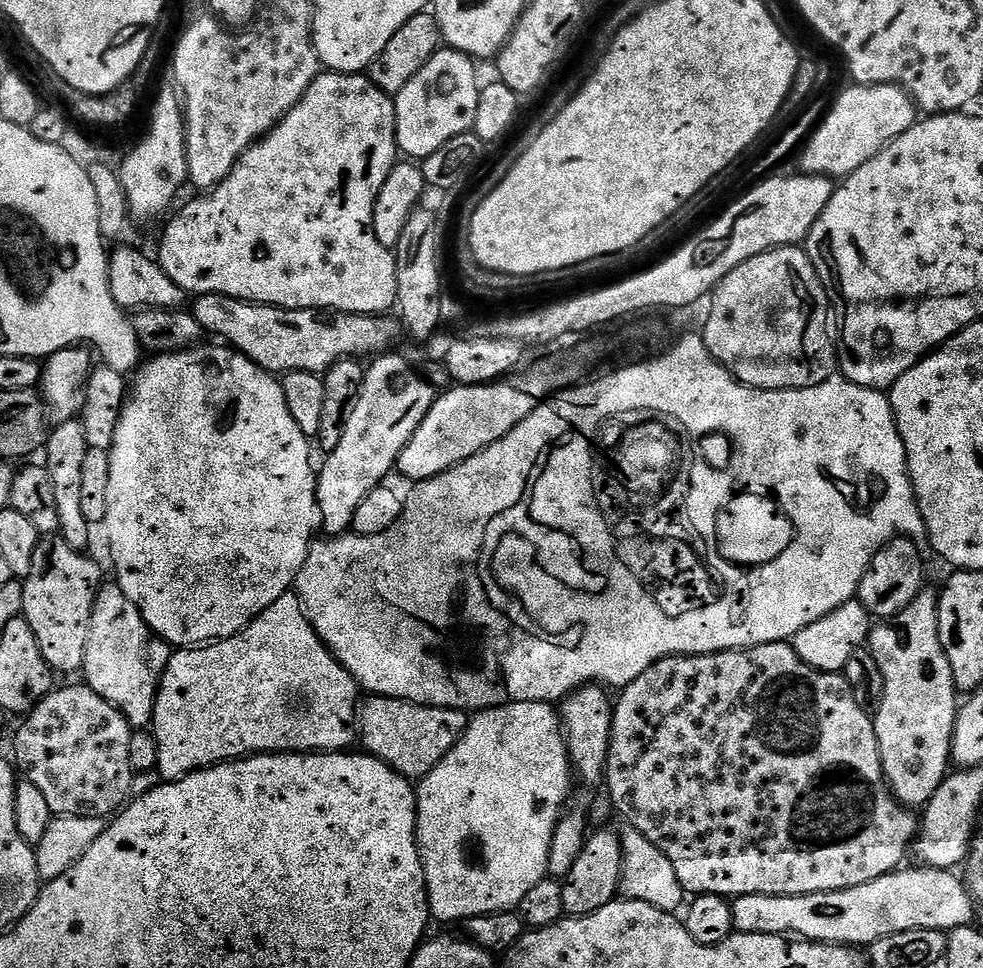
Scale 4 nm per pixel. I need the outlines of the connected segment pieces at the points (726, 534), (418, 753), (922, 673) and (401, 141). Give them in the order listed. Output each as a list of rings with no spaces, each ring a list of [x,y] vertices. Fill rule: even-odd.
[[[761,494],[735,496],[729,501],[721,507],[714,520],[718,539],[721,540],[719,550],[729,563],[756,565],[779,555],[789,541],[790,520],[776,511],[775,499]]]
[[[369,695],[361,699],[357,707],[356,731],[363,751],[369,756],[377,756],[398,774],[407,776],[413,782],[419,782],[426,774],[430,774],[430,770],[434,770],[434,766],[438,766],[438,762],[442,762],[442,758],[446,758],[446,754],[450,754],[458,738],[462,738],[469,719],[469,713],[459,712],[456,708],[427,708],[424,704],[406,702],[398,698]]]
[[[925,590],[918,594],[898,615],[887,622],[880,622],[870,633],[870,651],[882,670],[882,702],[874,714],[878,750],[882,758],[882,770],[888,780],[892,795],[901,804],[913,809],[923,809],[928,800],[942,786],[950,772],[952,759],[952,735],[958,711],[958,689],[956,679],[950,670],[950,662],[944,653],[942,638],[938,634],[939,595]]]
[[[444,46],[434,54],[434,58],[430,58],[430,62],[426,62],[426,66],[422,66],[422,70],[418,70],[418,74],[414,74],[414,78],[410,78],[410,82],[406,82],[406,86],[402,86],[400,92],[395,93],[396,146],[403,155],[404,152],[408,155],[405,157],[409,161],[422,162],[430,158],[430,154],[442,150],[450,138],[458,138],[458,134],[472,131],[482,87],[482,80],[476,77],[476,67],[478,64],[473,57],[456,48]]]

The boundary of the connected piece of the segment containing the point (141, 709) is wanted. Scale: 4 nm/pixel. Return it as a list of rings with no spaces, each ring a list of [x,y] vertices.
[[[105,583],[94,602],[90,618],[82,680],[94,690],[94,694],[102,694],[110,706],[122,713],[133,730],[144,730],[151,725],[160,675],[172,654],[168,641],[153,632],[142,618],[138,606],[122,594],[119,584]]]

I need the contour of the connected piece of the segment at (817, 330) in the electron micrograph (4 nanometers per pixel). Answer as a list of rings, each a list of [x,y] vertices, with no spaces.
[[[803,247],[771,248],[769,252],[763,252],[746,262],[742,262],[742,266],[734,266],[734,270],[730,270],[730,274],[726,274],[726,278],[722,278],[720,285],[712,291],[711,300],[712,309],[708,312],[708,321],[705,322],[704,328],[702,327],[704,345],[708,347],[712,357],[740,383],[747,384],[750,388],[760,388],[763,392],[781,392],[784,388],[818,386],[822,382],[826,382],[831,376],[837,375],[838,348],[834,343],[833,333],[832,336],[828,333],[828,312],[830,313],[828,296],[824,292],[824,283],[818,278],[807,251]]]

